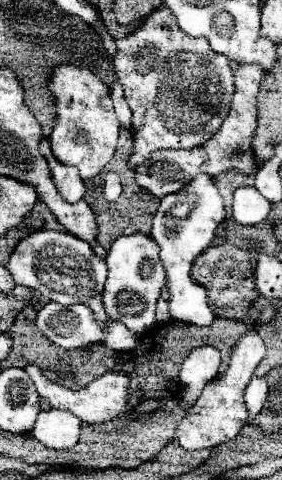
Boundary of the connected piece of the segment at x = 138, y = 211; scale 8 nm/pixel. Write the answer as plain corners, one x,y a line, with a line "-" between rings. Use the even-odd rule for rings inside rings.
127,148
123,150
117,150
113,160
105,166
105,170
87,182
87,194
85,194
85,200
87,204
93,208
95,216
97,216
97,222
99,222
99,236
97,236
97,242
107,250
115,238
119,236
129,236
129,234
151,234
151,220
159,208
159,198
151,196
149,190
143,190
137,182
135,182
135,174
133,170
125,170
125,158
127,158
-
107,172
117,172
121,176
121,182
123,182
123,192
119,196
117,202
107,202
103,198
103,174

